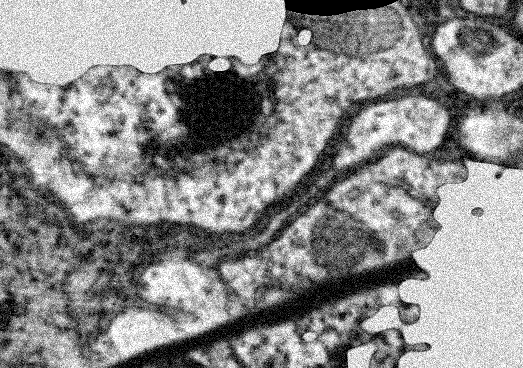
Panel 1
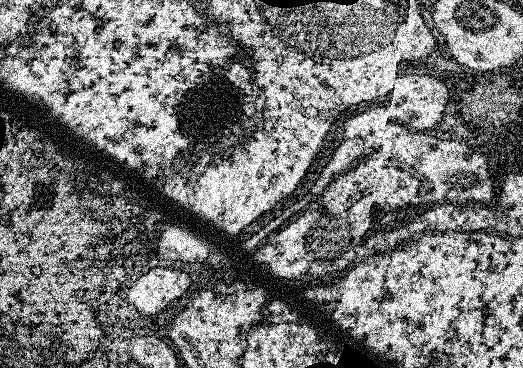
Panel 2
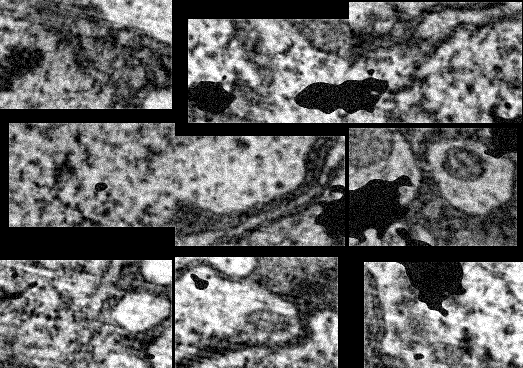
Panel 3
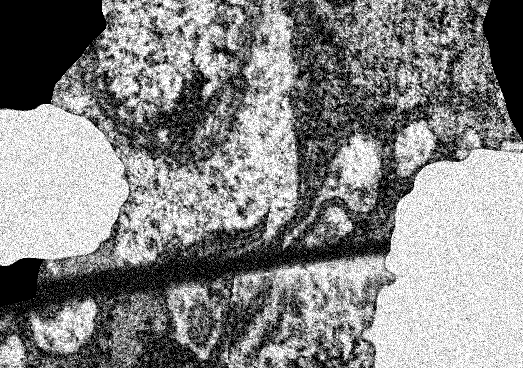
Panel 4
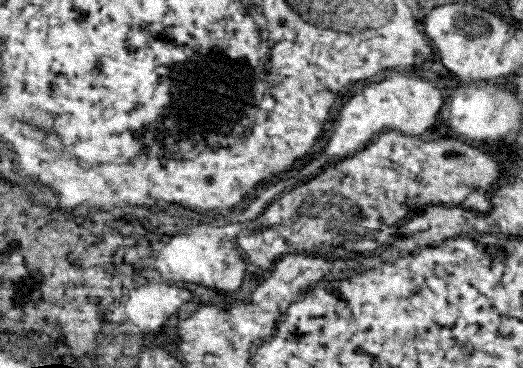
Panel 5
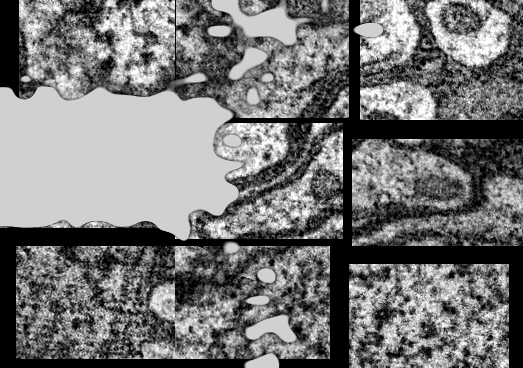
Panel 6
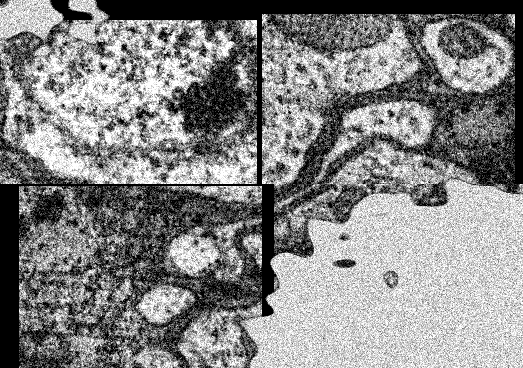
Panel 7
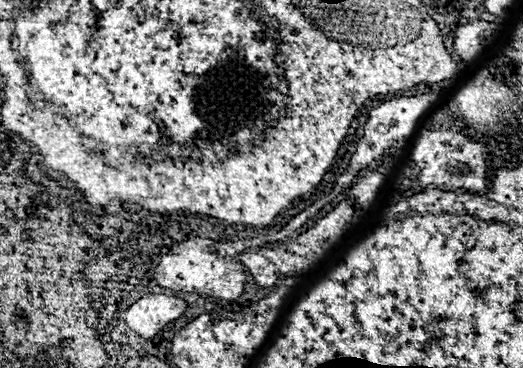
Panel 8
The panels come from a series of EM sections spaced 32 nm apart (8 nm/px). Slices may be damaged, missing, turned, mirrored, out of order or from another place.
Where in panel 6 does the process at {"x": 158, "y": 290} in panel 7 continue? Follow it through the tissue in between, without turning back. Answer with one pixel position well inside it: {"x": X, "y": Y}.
{"x": 173, "y": 301}

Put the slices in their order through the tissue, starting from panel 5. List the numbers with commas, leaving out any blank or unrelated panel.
5, 1, 8, 2, 7, 4, 3, 6

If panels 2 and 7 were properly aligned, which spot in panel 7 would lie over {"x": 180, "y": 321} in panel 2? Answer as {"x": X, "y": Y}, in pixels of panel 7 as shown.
{"x": 187, "y": 332}

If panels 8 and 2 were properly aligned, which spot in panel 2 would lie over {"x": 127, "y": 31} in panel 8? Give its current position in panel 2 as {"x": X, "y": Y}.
{"x": 105, "y": 60}

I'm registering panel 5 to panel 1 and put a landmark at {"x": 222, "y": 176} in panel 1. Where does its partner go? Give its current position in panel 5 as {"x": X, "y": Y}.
{"x": 211, "y": 157}

